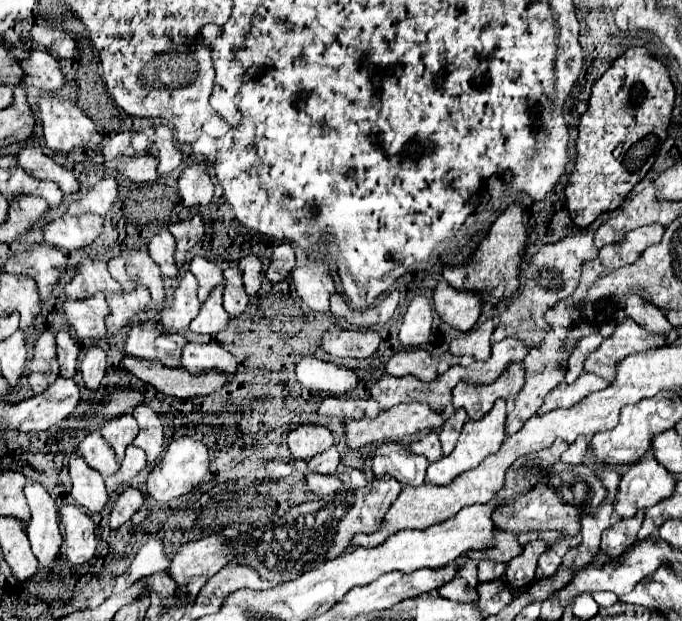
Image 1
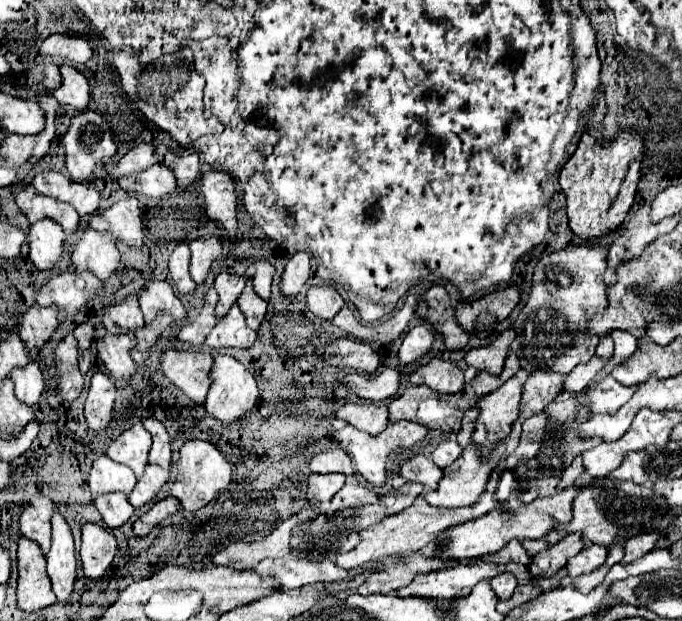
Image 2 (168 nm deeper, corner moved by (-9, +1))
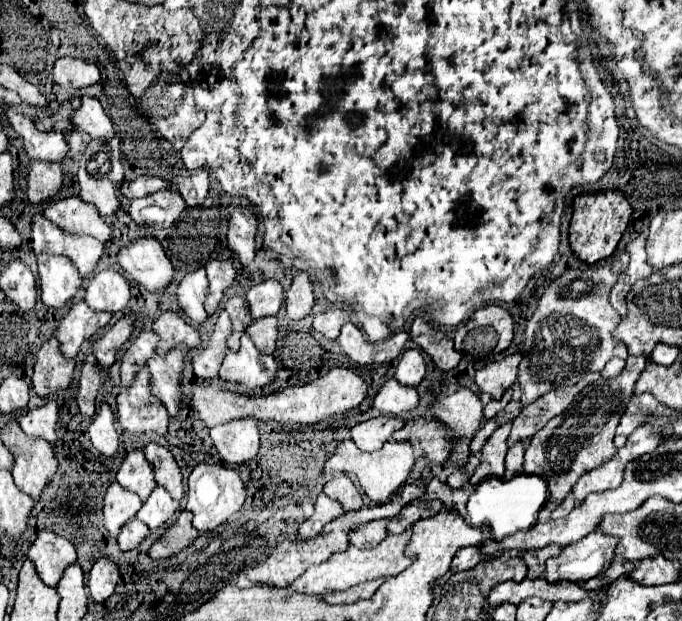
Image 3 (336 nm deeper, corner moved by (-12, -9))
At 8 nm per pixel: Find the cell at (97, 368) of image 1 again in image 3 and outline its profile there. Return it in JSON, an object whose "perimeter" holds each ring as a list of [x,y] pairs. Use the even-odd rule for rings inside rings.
{"perimeter":[[[106,402],[100,404],[96,418],[92,418],[88,434],[90,434],[94,448],[98,452],[102,452],[104,456],[114,456],[118,452],[120,440],[118,440],[116,422],[114,422],[114,412]]]}

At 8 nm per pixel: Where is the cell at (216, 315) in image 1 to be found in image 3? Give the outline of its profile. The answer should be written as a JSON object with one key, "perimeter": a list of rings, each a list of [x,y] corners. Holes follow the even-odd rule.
{"perimeter":[[[244,332],[240,340],[240,350],[228,350],[220,366],[220,378],[226,382],[242,384],[248,390],[264,388],[276,378],[274,356],[256,350],[250,336]]]}

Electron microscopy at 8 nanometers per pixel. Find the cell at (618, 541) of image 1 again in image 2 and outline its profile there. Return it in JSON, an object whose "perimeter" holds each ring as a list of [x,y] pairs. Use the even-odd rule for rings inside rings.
{"perimeter":[[[657,532],[639,534],[639,536],[633,536],[633,538],[625,540],[625,558],[623,558],[623,564],[631,564],[633,560],[645,556],[645,552],[651,552],[655,548],[657,540],[659,540]]]}

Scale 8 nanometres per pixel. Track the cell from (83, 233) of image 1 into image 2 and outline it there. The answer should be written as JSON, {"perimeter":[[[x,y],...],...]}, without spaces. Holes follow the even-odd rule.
{"perimeter":[[[93,228],[83,232],[83,238],[73,246],[71,260],[77,272],[91,272],[101,282],[107,282],[119,268],[119,250],[115,248],[115,238]]]}

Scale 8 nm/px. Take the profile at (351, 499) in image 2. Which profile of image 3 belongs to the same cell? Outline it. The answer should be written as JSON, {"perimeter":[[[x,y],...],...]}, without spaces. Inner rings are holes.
{"perimeter":[[[388,518],[360,524],[356,530],[348,534],[348,538],[352,544],[358,544],[358,546],[376,546],[386,536],[386,524],[388,524]]]}

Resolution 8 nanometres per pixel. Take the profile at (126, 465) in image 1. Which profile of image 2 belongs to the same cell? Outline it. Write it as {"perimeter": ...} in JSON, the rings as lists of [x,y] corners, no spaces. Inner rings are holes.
{"perimeter":[[[149,464],[145,468],[145,474],[143,478],[139,478],[135,490],[131,492],[129,496],[129,502],[135,506],[135,508],[141,508],[145,504],[151,504],[153,498],[161,492],[161,488],[169,482],[169,472],[159,468],[159,466],[153,466]]]}

